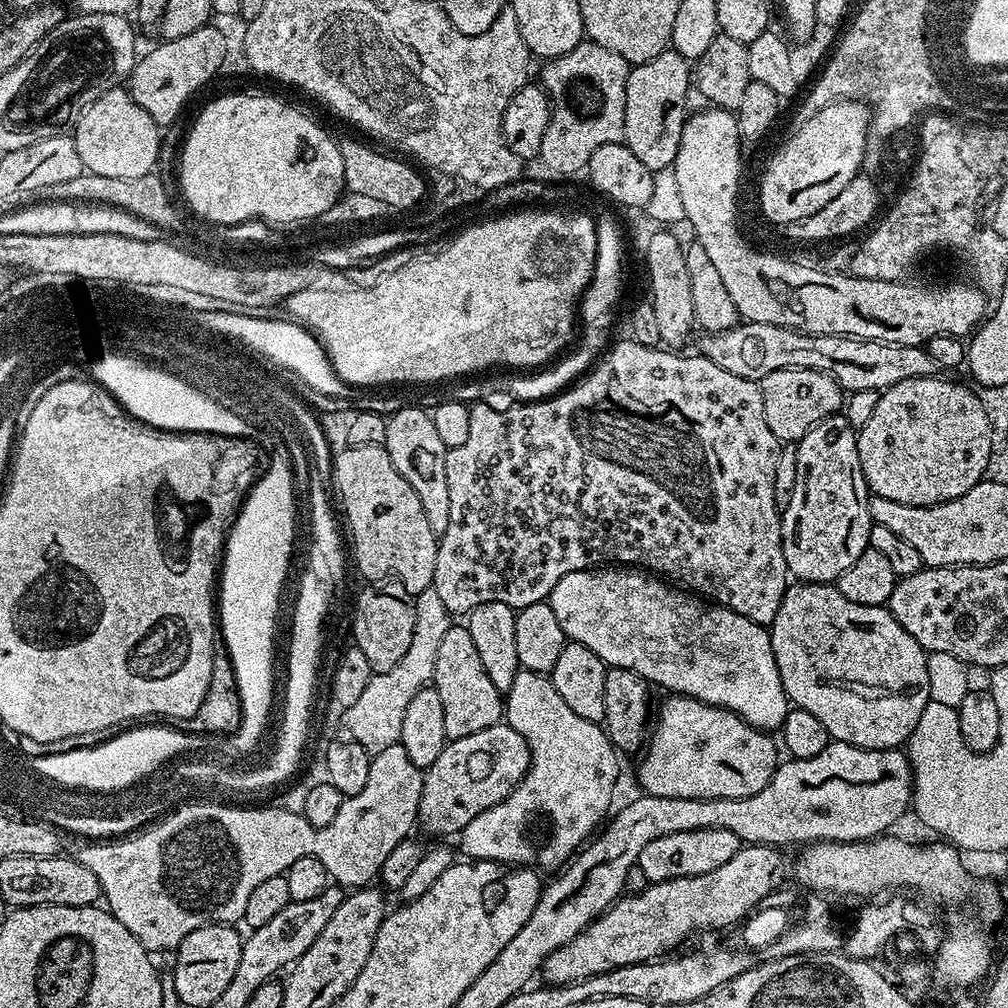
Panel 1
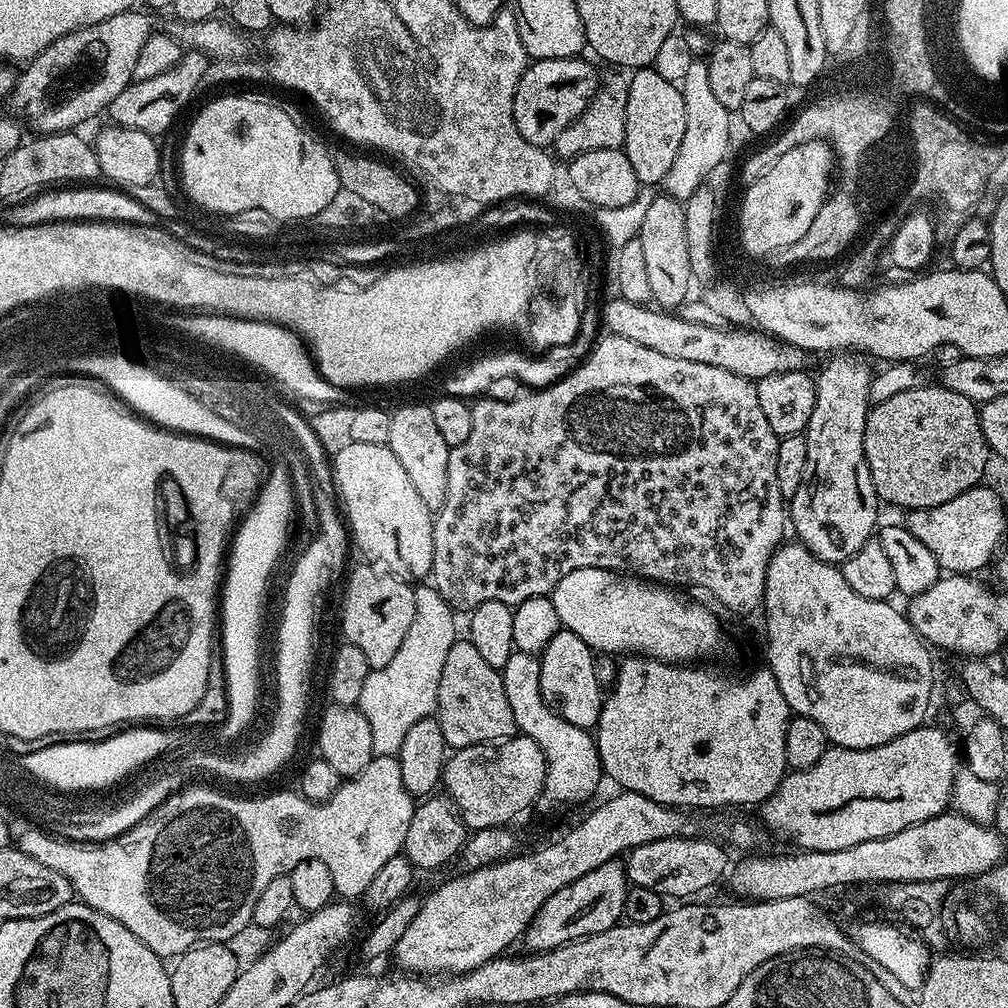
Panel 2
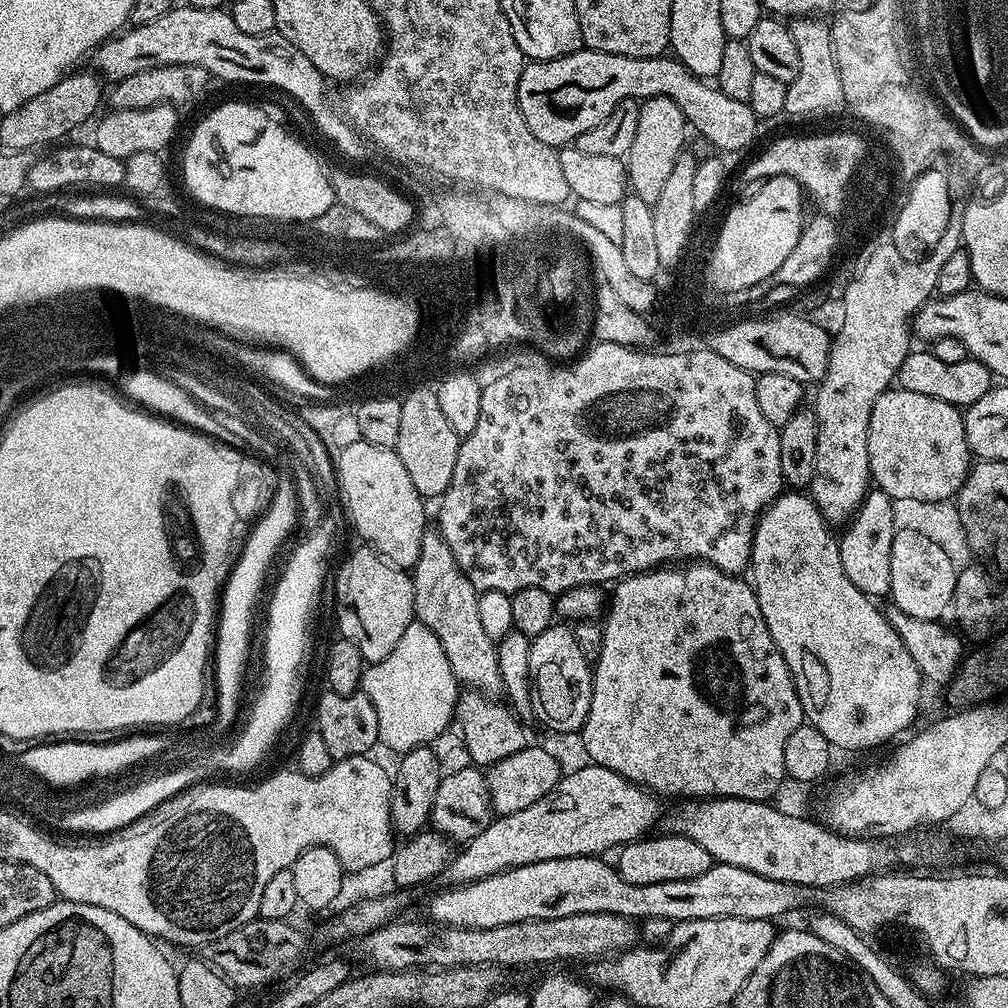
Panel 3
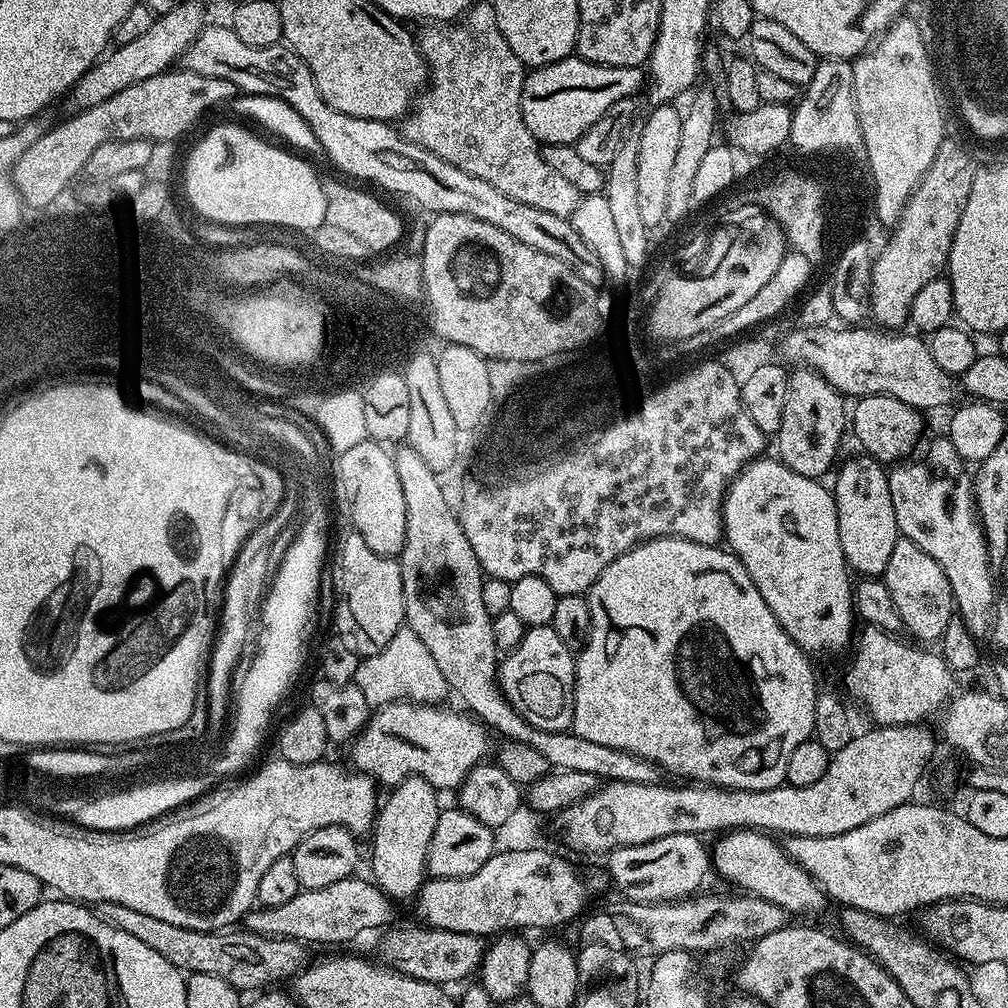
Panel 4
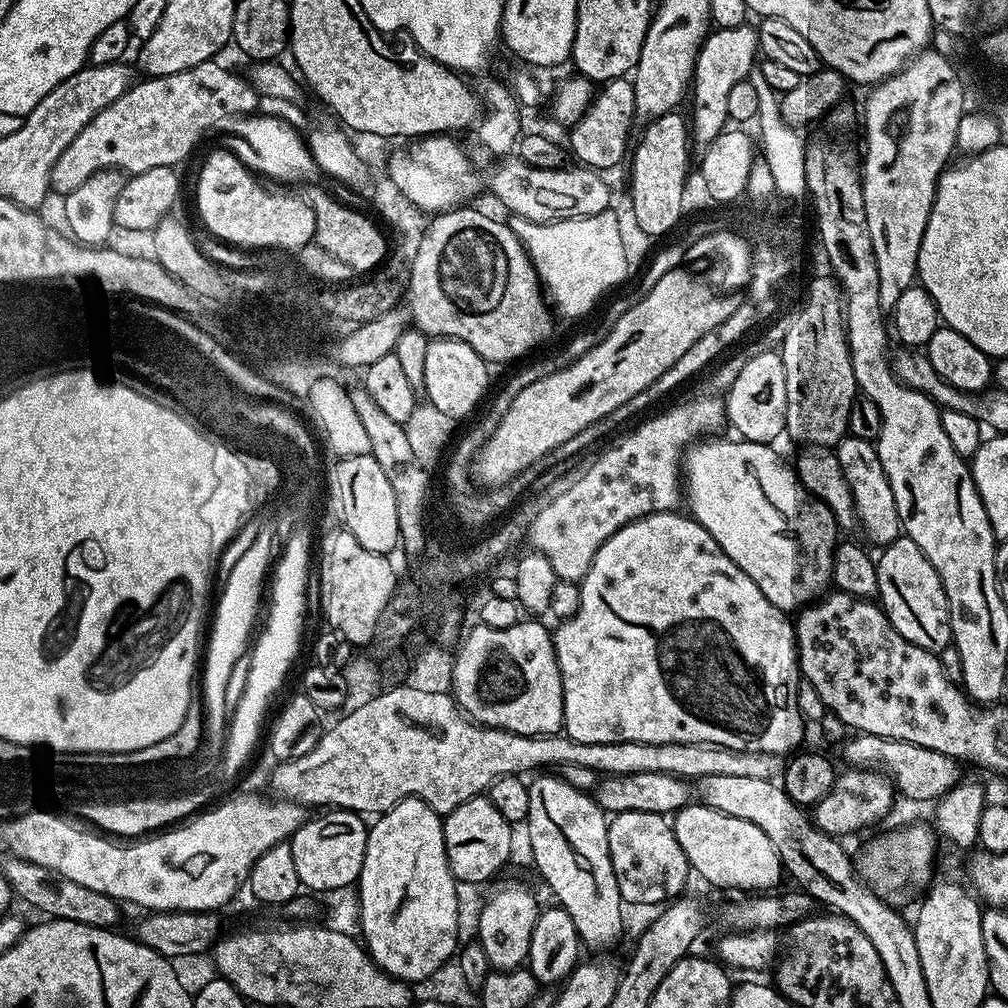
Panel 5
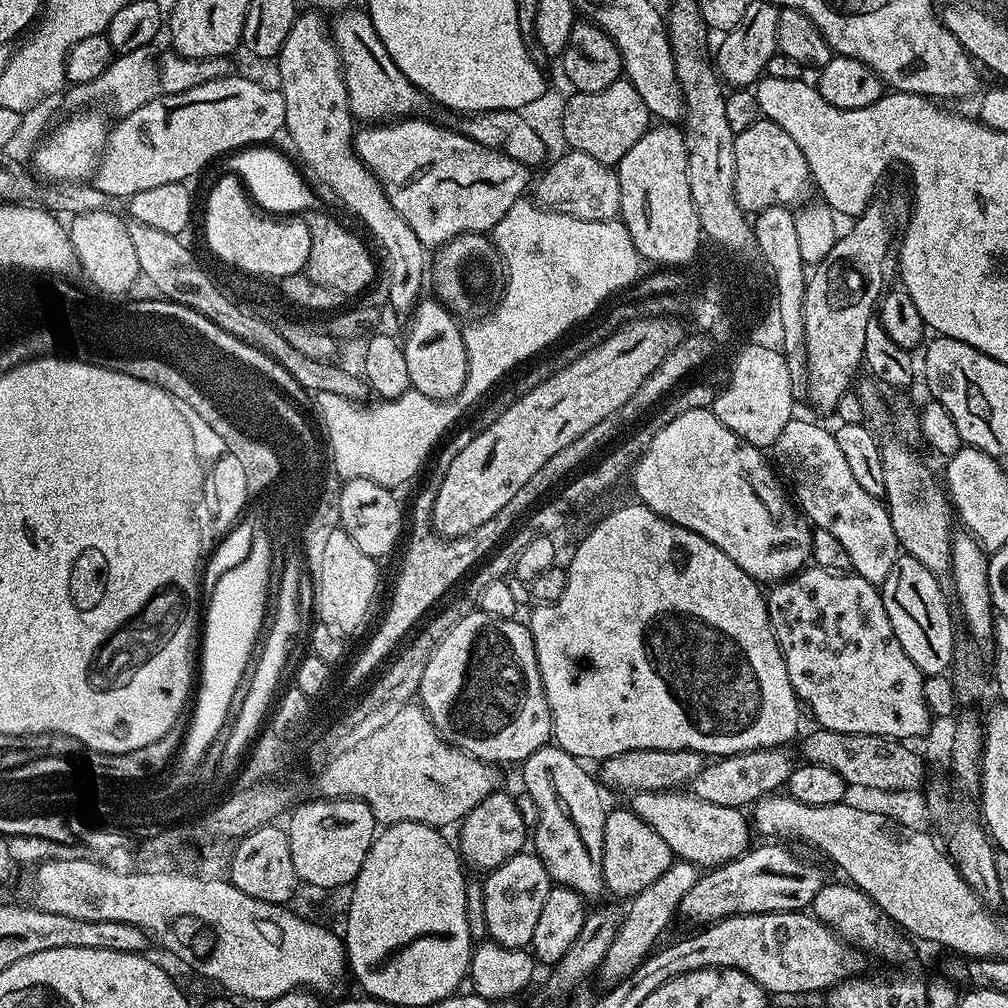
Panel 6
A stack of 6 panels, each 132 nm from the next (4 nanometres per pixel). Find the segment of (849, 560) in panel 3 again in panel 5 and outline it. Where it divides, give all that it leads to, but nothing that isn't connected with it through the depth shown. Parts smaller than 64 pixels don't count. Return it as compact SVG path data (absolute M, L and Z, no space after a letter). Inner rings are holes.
M848 434L835 445L834 453L853 496L855 523L858 528L861 528L877 546L892 544L902 535L902 529L898 518L898 506L894 506L894 494L890 491L890 478L886 478L886 470L882 470L882 461L878 459L875 443Z

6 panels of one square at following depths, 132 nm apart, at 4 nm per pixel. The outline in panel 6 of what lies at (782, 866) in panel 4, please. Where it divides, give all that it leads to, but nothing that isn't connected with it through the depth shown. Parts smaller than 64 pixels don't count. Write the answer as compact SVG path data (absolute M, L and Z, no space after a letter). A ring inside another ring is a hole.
M680 790L637 792L631 797L630 808L665 840L672 853L694 865L715 868L748 851L750 820L741 809L714 806L714 802L702 802L702 798L691 794L683 796L682 793Z

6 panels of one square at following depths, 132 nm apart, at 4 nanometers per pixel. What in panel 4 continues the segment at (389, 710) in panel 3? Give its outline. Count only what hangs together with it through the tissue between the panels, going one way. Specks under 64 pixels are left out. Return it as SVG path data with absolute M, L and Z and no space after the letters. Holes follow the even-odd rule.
M407 626L400 628L378 654L361 659L354 682L358 690L366 694L366 702L373 709L399 700L410 700L413 704L440 704L450 696L446 678L442 678L442 670L438 670L430 650L426 650L422 638Z

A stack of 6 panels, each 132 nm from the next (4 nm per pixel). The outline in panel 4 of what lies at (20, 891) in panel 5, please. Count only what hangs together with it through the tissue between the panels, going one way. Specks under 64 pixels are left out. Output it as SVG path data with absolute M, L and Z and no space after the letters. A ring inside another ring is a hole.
M102 902L95 905L94 911L99 920L118 930L126 930L126 934L138 938L138 942L150 946L150 950L158 950L158 954L162 954L166 962L170 962L181 972L214 974L214 978L230 982L230 986L237 990L264 990L269 986L279 985L279 980L284 980L287 976L295 977L310 963L309 949L298 940L277 940L247 930L195 932L182 926L173 926L170 922L161 922L150 914L141 914L139 910L130 910L130 906L118 906L118 902Z

